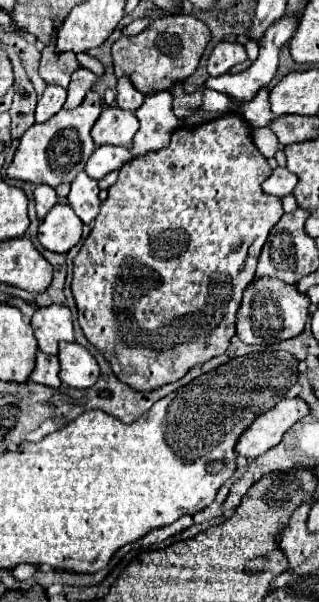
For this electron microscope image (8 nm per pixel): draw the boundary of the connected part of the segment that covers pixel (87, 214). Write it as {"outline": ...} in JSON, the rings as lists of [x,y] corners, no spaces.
{"outline":[[[80,172],[70,188],[70,206],[76,212],[76,216],[90,224],[98,212],[100,212],[100,198],[98,198],[98,182],[86,176],[86,172]]]}

